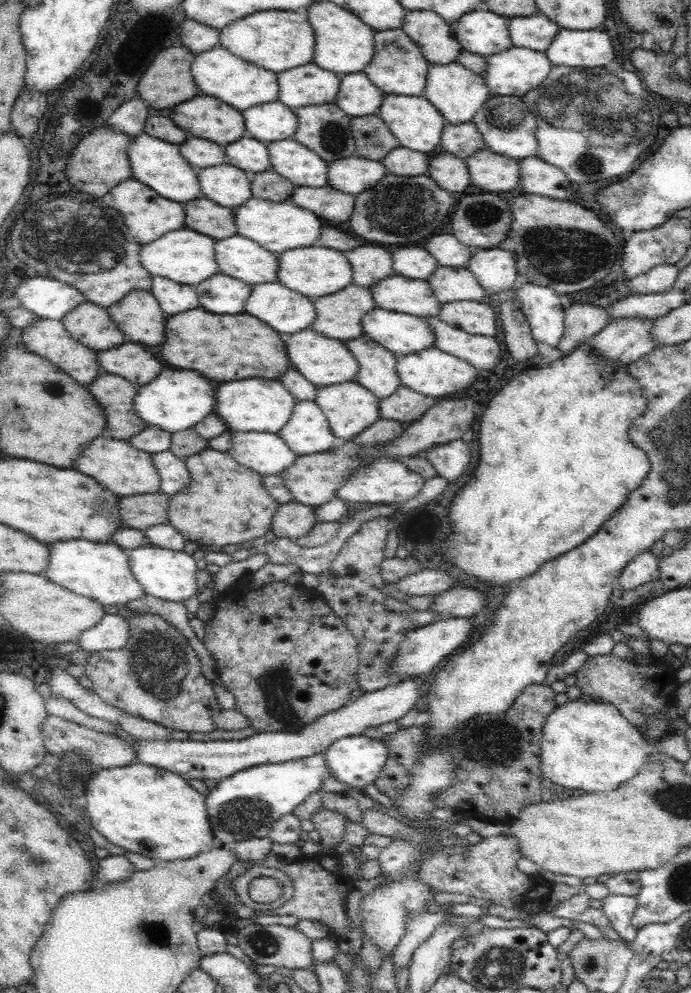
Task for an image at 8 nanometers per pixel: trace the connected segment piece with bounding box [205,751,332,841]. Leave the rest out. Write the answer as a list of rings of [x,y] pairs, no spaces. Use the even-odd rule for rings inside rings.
[[[324,751],[303,759],[261,764],[239,770],[232,776],[219,780],[218,785],[205,794],[205,807],[211,829],[214,830],[214,826],[224,828],[226,832],[238,836],[238,841],[268,837],[267,830],[272,825],[280,818],[293,814],[294,809],[310,794],[323,790],[329,777],[332,776],[325,762]]]

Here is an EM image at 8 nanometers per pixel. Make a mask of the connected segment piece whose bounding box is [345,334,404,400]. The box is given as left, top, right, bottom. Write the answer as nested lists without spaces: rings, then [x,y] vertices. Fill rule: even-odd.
[[[368,335],[345,341],[345,346],[357,361],[355,382],[368,389],[379,400],[389,398],[398,388],[402,388],[397,376],[398,357],[378,344]]]

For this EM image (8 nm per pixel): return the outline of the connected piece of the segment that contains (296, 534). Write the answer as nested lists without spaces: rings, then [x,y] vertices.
[[[292,501],[277,509],[271,531],[280,539],[297,540],[306,536],[316,523],[315,508]]]

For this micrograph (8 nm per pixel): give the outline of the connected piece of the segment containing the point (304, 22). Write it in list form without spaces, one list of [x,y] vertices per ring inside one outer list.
[[[268,9],[252,13],[228,25],[219,35],[221,46],[232,54],[272,72],[281,73],[313,62],[315,36],[304,11]]]

